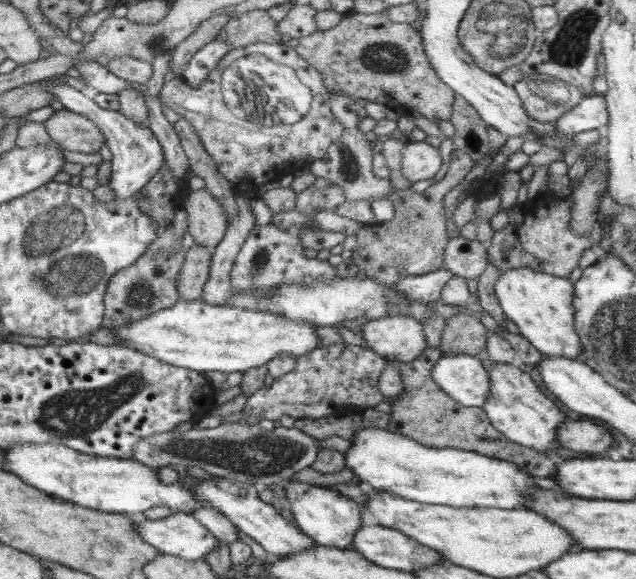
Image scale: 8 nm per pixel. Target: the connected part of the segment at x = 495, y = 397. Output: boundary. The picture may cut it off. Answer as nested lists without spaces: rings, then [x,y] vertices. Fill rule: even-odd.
[[[481,358],[491,385],[488,398],[480,409],[488,415],[491,425],[508,440],[554,457],[554,452],[560,447],[556,440],[556,430],[568,419],[567,416],[561,407],[540,390],[527,372],[512,364],[491,362],[489,359]]]

